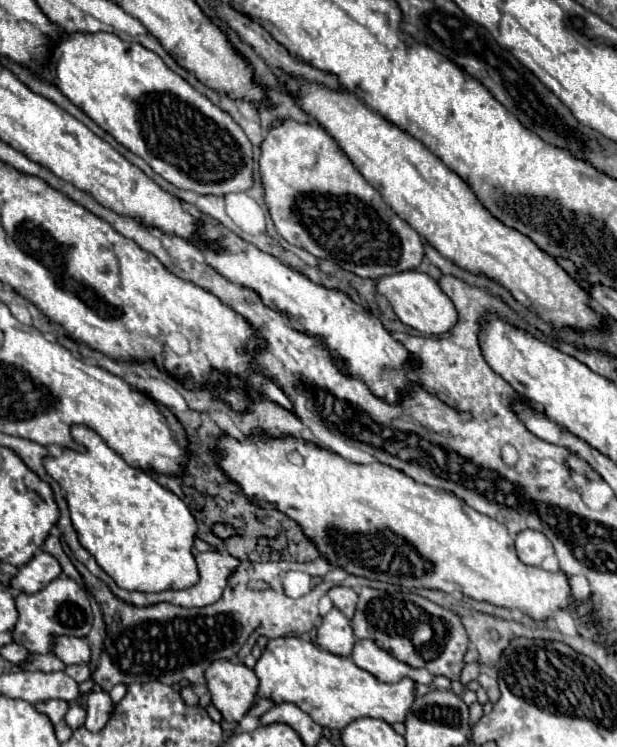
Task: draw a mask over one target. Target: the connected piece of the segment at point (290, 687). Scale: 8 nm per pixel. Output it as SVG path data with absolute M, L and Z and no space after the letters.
M297 636L269 640L257 660L255 674L261 682L257 692L259 698L271 698L277 704L291 702L307 712L317 724L331 730L345 728L351 720L363 716L379 718L387 724L405 722L405 716L415 702L415 682L411 678L401 678L395 684L381 682L367 670L355 666L351 658L321 650Z

